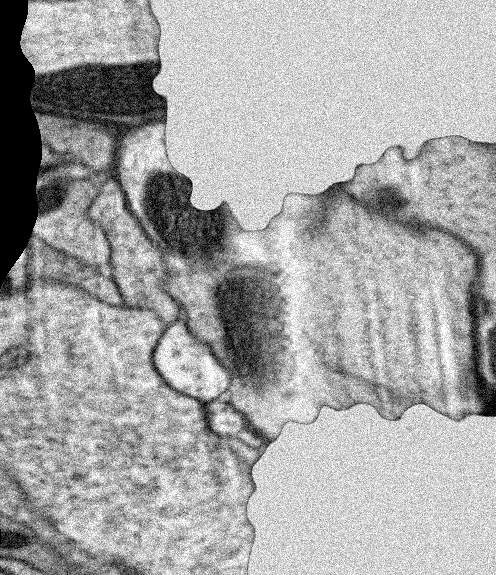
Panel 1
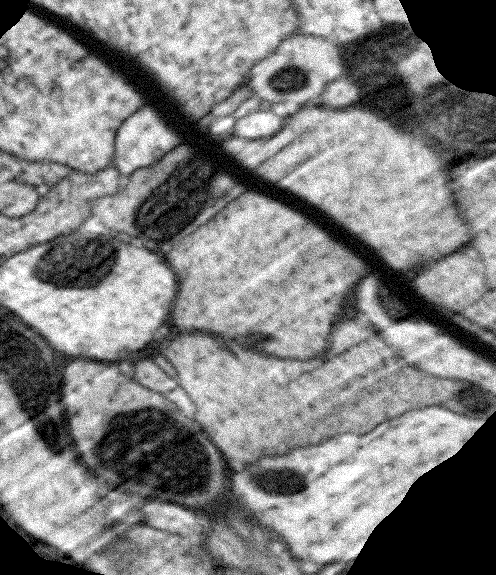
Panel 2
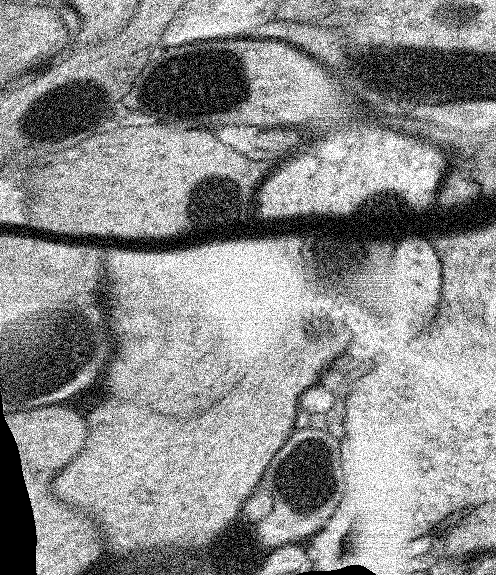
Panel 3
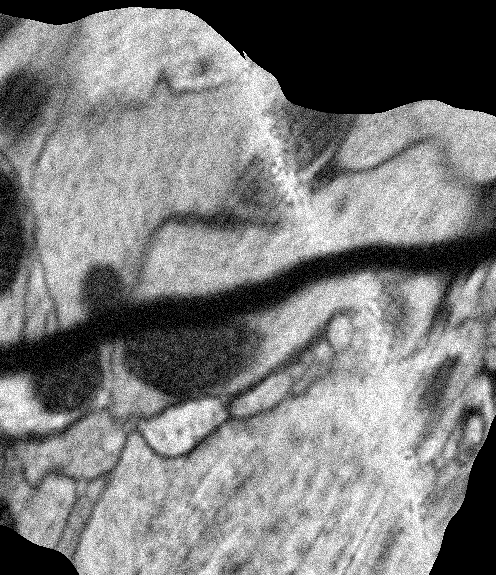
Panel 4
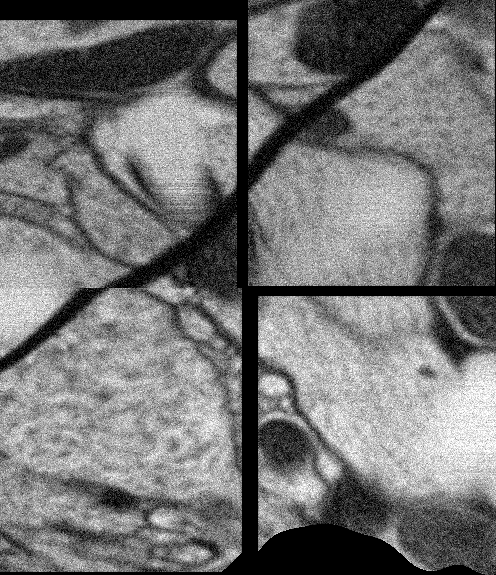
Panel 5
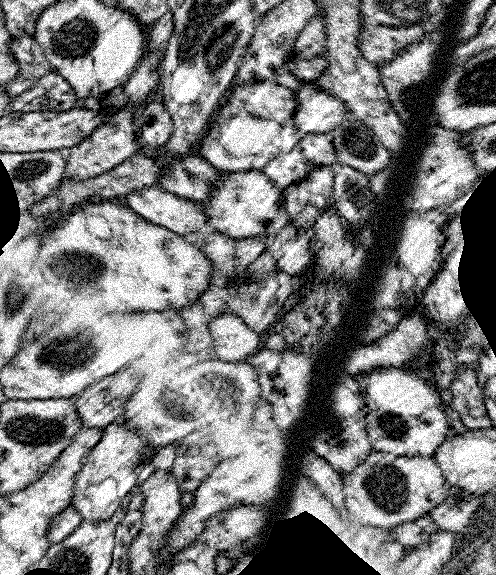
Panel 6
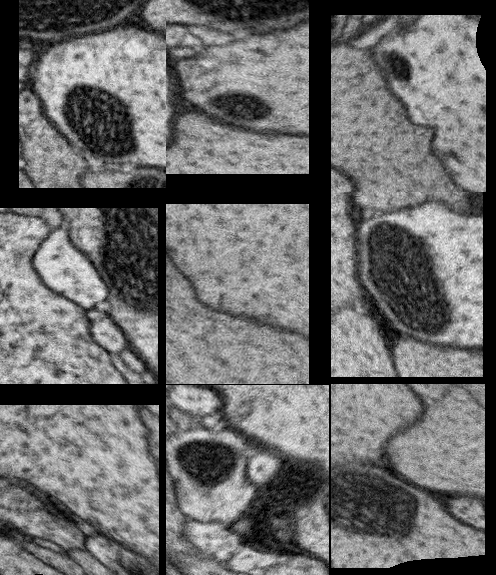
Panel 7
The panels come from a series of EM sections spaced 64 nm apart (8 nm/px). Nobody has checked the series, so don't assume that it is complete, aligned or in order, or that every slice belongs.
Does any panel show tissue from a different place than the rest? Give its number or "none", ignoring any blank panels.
6

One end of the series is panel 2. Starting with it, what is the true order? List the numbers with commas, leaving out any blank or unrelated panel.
2, 1, 7, 5, 4, 3

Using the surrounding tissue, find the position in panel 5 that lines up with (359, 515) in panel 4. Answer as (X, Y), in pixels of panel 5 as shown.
(110, 448)

